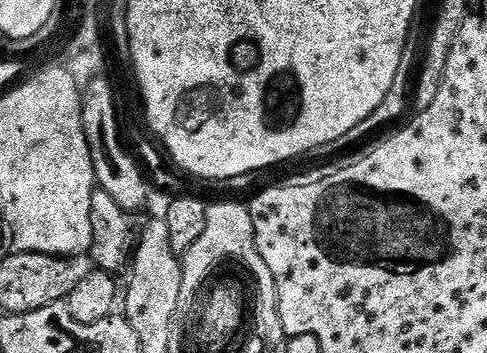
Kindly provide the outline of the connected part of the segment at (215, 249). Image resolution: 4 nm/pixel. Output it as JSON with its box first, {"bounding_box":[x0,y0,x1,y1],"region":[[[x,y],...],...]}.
{"bounding_box":[178,201,274,317],"region":[[[224,201],[222,203],[211,203],[206,211],[205,230],[199,239],[182,258],[182,281],[180,300],[178,302],[179,315],[185,317],[194,308],[196,293],[201,285],[225,259],[235,259],[246,270],[251,272],[251,278],[256,288],[274,288],[273,273],[269,273],[269,265],[261,261],[261,253],[257,253],[255,234],[253,233],[253,217],[250,206],[243,201]]]}

